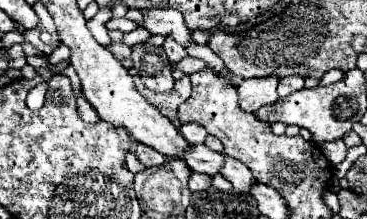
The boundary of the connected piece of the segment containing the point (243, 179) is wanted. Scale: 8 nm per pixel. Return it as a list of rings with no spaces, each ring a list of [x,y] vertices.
[[[225,156],[225,162],[223,162],[223,168],[219,170],[219,174],[223,178],[227,178],[233,184],[233,188],[243,190],[243,192],[249,192],[251,184],[255,184],[255,178],[247,170],[247,166],[231,156]]]

